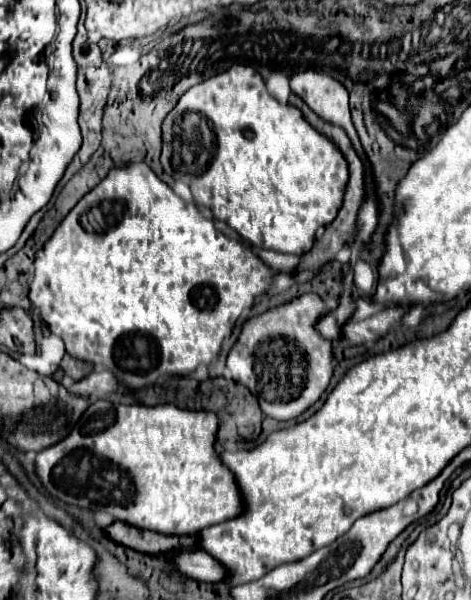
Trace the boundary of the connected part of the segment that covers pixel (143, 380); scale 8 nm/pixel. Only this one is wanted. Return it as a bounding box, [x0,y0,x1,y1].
[30,163,276,389]

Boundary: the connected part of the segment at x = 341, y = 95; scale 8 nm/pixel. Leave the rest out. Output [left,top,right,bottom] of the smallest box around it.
[290,71,364,155]

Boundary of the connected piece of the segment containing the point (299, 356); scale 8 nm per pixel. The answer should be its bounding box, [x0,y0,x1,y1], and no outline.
[228,293,334,421]

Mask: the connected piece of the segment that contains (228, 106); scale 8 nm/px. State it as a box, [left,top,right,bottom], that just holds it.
[160,65,348,255]

